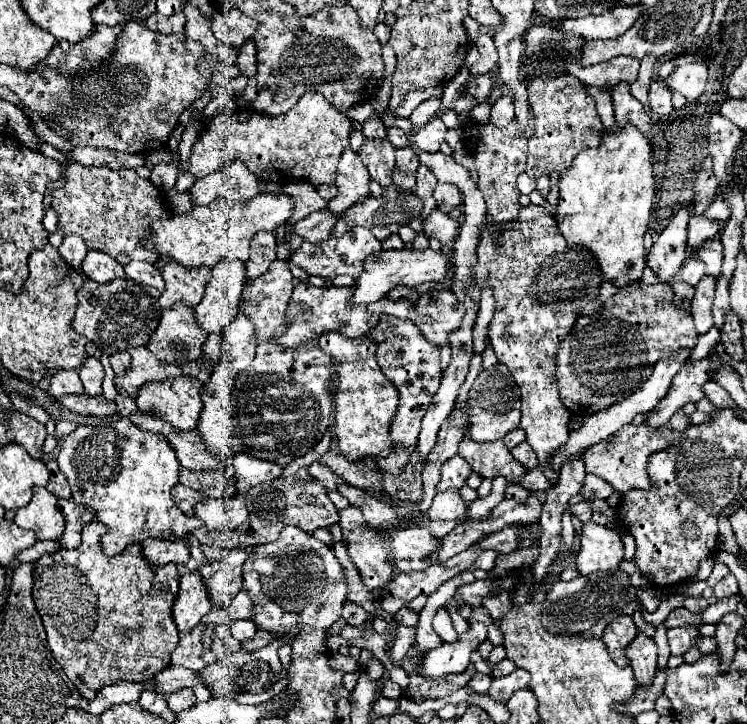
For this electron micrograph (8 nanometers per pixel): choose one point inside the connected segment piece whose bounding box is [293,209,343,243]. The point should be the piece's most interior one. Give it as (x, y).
(316, 227)

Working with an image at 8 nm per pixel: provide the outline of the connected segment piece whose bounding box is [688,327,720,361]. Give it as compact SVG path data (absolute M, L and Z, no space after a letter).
M712 327L707 334L700 335L697 340L697 345L692 350L688 361L700 360L708 356L717 345L719 339L720 332L715 327Z

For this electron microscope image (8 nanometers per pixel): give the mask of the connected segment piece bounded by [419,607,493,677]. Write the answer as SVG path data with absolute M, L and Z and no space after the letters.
M475 607L469 619L469 629L457 637L455 643L441 643L437 649L427 651L421 663L425 677L443 677L463 673L469 665L471 653L487 639L487 627L493 623L485 607Z

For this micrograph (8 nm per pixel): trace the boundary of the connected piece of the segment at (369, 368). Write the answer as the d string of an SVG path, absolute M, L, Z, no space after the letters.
M325 333L319 339L319 347L331 353L335 361L335 437L341 453L349 461L387 457L391 453L389 445L389 425L397 411L399 391L377 365L373 345L369 337L349 339L341 333Z

